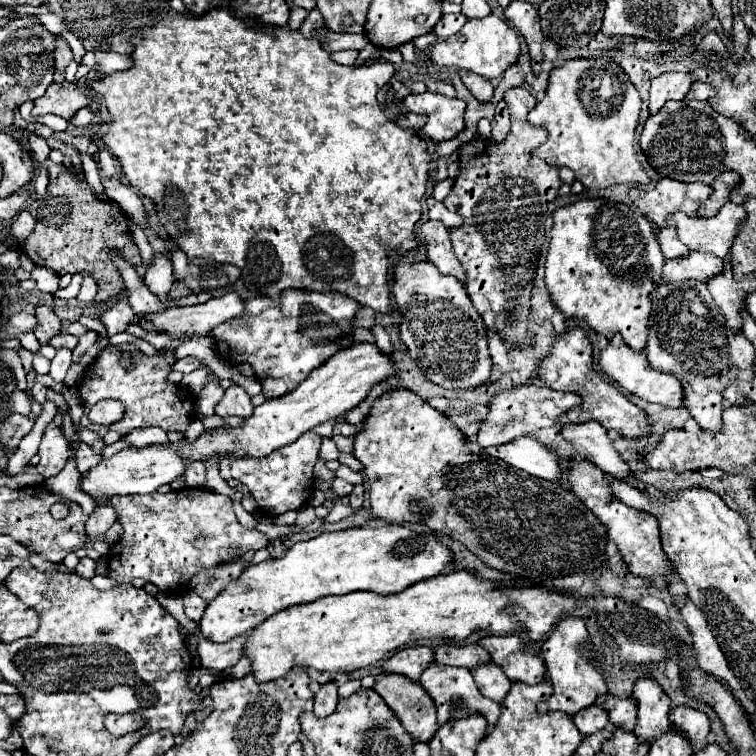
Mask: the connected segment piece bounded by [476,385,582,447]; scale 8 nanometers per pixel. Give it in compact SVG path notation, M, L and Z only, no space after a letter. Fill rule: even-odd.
M522 385L510 391L502 391L496 397L492 397L488 419L480 423L476 441L480 447L492 447L492 445L496 447L496 445L510 443L524 435L534 435L538 429L556 425L560 415L564 415L572 407L578 407L580 403L582 403L580 395L552 391L550 387L544 387L544 385Z

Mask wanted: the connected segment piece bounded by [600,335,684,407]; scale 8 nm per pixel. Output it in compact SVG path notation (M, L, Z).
M616 335L608 347L600 353L600 369L610 375L624 391L628 391L630 395L636 395L644 401L650 403L658 403L658 405L666 405L666 407L682 407L684 405L684 393L682 393L682 385L676 377L668 375L668 373L660 373L656 371L644 353L636 353L632 349L628 349L628 345L624 343L624 339L620 335Z

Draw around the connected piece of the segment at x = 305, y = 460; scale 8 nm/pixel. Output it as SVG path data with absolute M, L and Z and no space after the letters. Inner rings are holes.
M308 431L298 441L272 451L268 457L232 459L232 477L248 487L258 507L270 517L282 515L290 509L300 509L308 503L308 497L312 491L312 481L314 481L312 467L318 461L320 443L322 443L322 437Z

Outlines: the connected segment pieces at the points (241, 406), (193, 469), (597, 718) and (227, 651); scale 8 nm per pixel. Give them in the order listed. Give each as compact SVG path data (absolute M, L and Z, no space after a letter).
M232 385L226 389L222 401L216 405L216 415L226 417L226 415L238 415L238 417L250 417L254 411L252 403L250 403L250 395L240 387L240 385Z
M204 463L188 465L188 473L184 475L188 487L206 487L206 467Z
M592 705L588 709L582 709L580 713L576 713L576 717L572 717L578 731L582 735L592 735L602 731L608 725L608 715L604 713L604 709L600 709L598 705Z
M200 637L198 643L200 665L210 673L222 673L238 663L238 659L244 655L244 645L246 645L246 637L236 637L228 643L212 643Z

